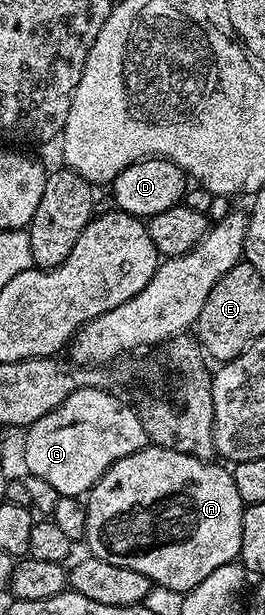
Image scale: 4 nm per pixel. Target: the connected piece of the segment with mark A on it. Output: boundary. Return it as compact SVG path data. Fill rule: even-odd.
M151 444L130 456L122 456L86 495L86 528L82 542L88 545L87 553L106 560L106 564L142 572L153 586L170 588L183 595L198 588L198 584L202 584L210 572L222 568L222 564L237 561L242 548L242 516L246 503L238 496L231 469L214 463Z

